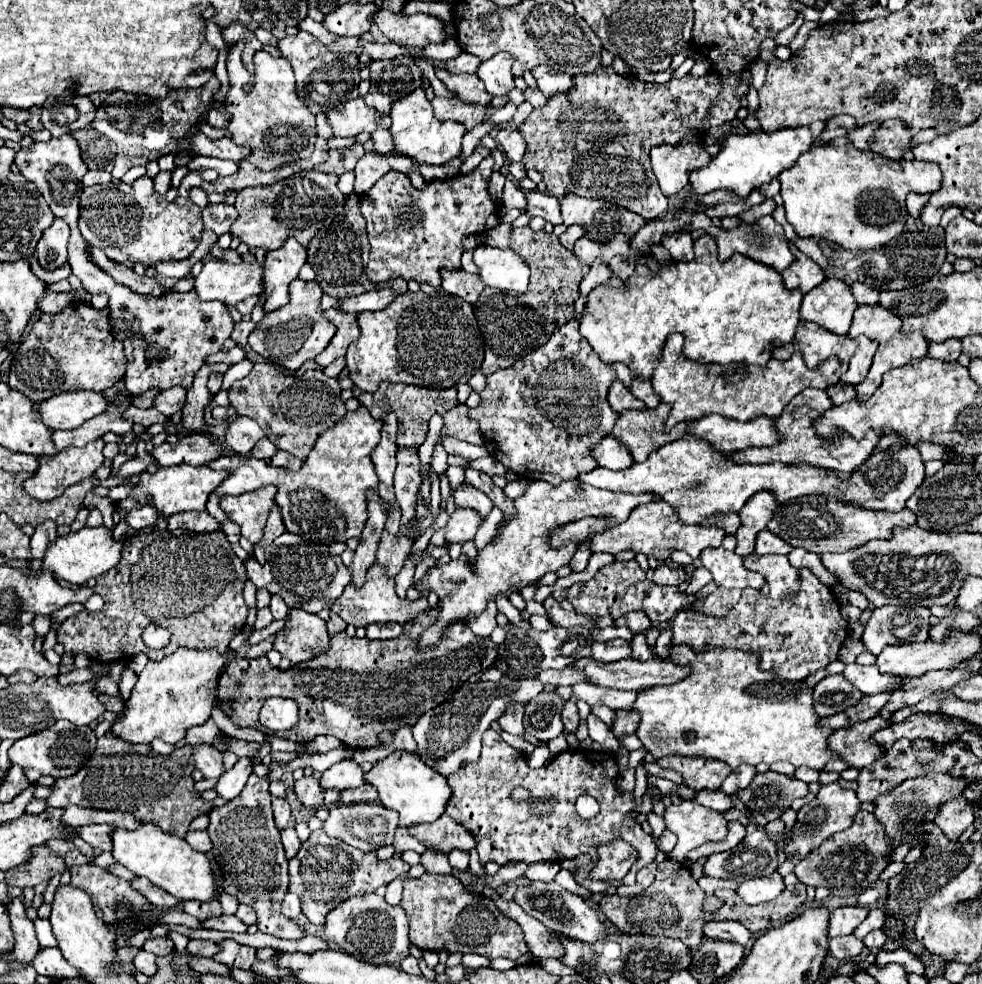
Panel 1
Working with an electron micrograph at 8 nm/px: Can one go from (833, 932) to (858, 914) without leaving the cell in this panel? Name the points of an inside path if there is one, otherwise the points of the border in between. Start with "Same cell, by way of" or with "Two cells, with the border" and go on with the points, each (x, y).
Same cell, by way of (845, 922)

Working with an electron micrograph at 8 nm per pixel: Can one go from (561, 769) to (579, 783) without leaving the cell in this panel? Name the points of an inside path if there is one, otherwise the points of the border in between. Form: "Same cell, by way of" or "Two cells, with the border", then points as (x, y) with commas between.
Same cell, by way of (573, 773)

